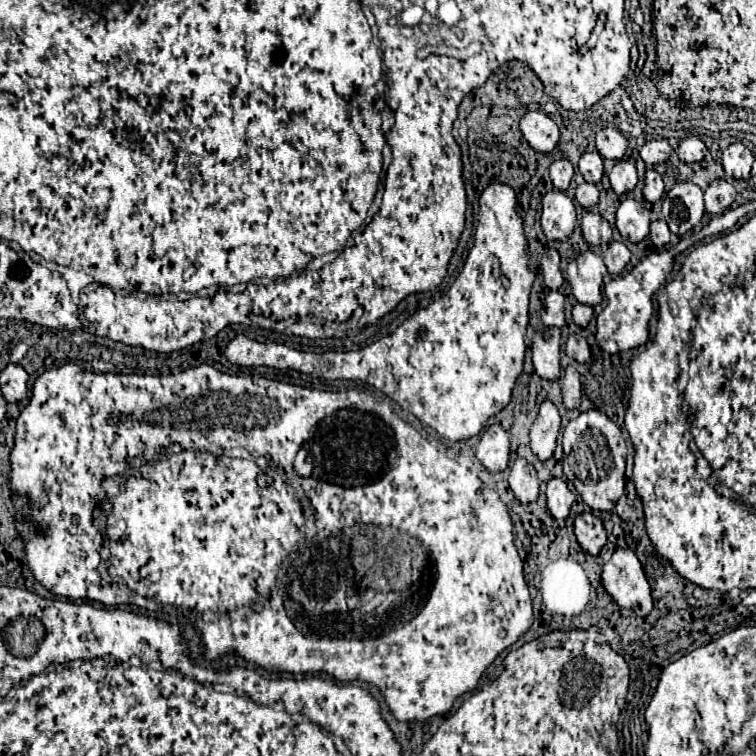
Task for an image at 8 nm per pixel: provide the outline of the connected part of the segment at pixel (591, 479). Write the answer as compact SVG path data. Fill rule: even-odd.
M599 409L583 411L563 431L563 473L593 511L611 511L625 489L625 439Z

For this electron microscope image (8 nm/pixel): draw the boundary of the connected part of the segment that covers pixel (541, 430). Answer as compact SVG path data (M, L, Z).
M543 401L539 407L539 415L531 427L531 449L541 461L553 457L559 429L561 429L561 415L557 407L551 401Z

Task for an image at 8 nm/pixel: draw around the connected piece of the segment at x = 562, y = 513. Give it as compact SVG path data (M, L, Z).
M551 479L547 483L547 507L555 519L565 519L571 511L575 495L569 491L563 479Z

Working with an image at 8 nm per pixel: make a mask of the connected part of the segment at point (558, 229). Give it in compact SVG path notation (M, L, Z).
M559 189L549 191L543 197L543 213L541 213L541 227L547 239L563 241L575 229L577 213L573 201Z

